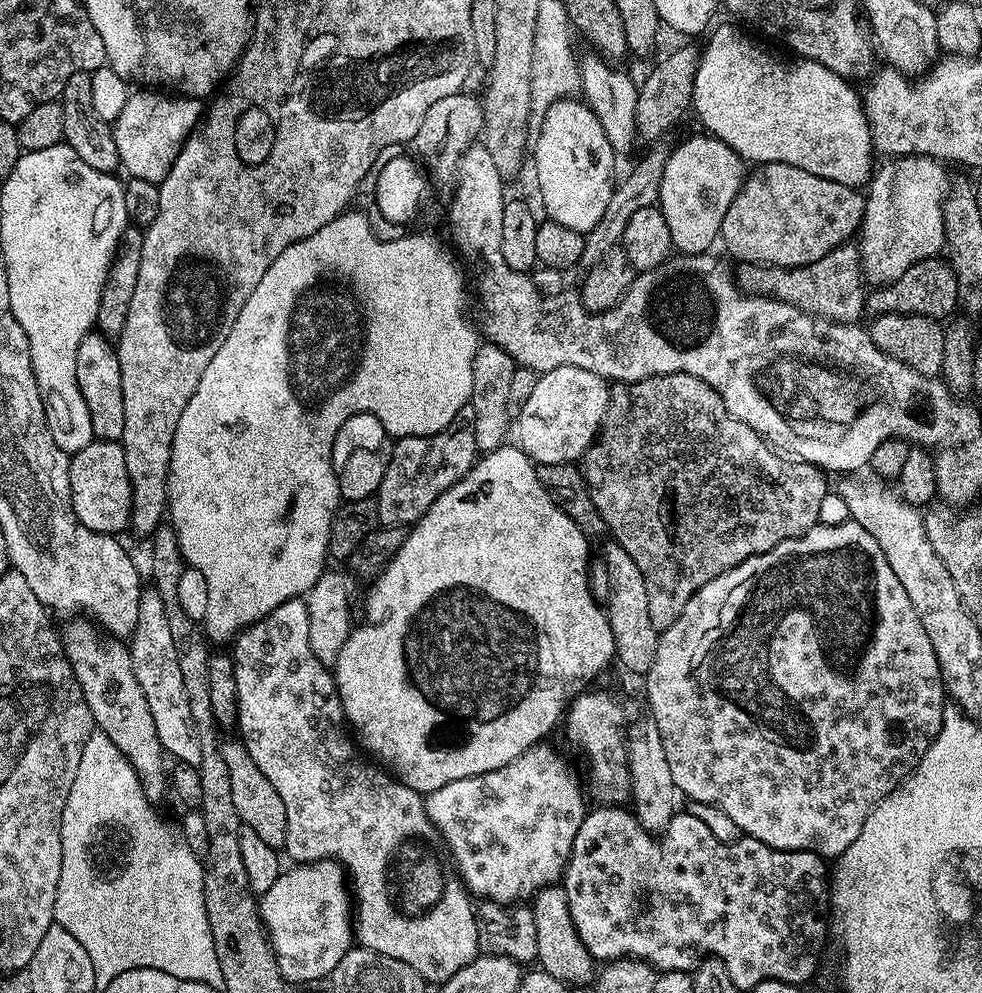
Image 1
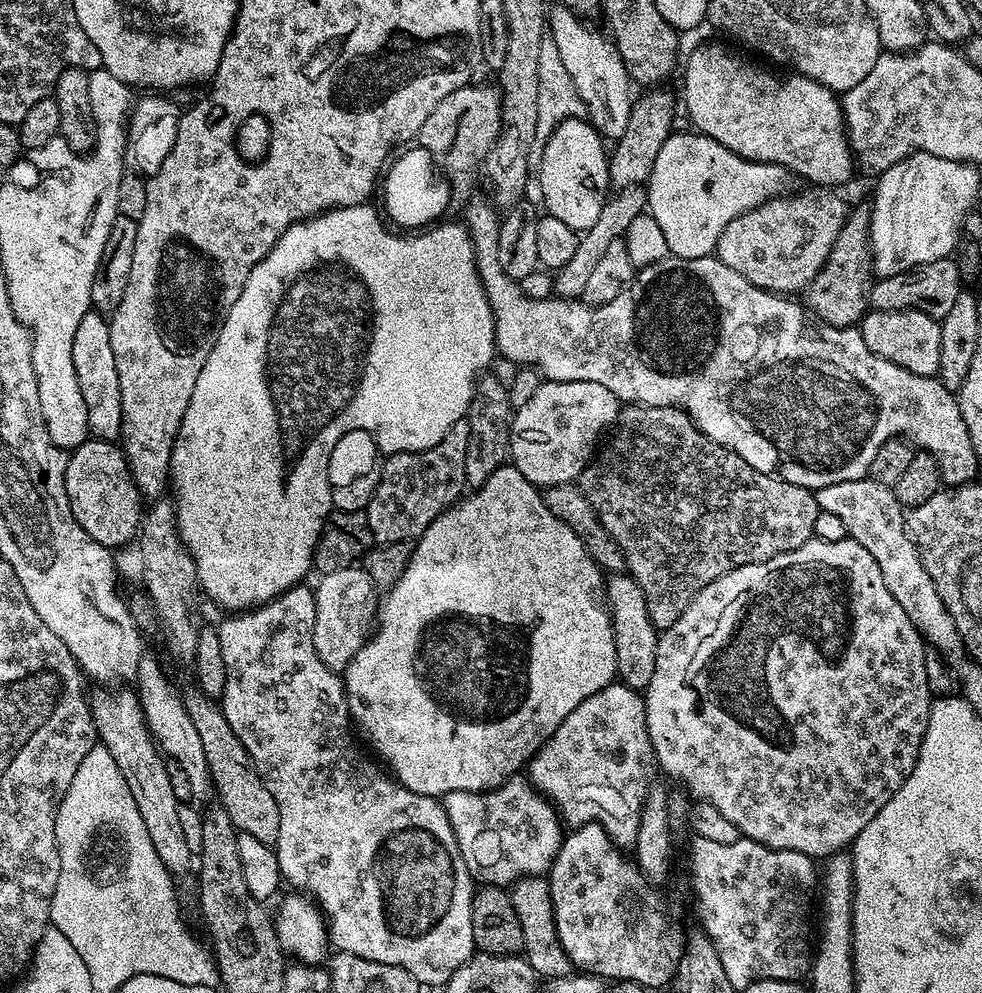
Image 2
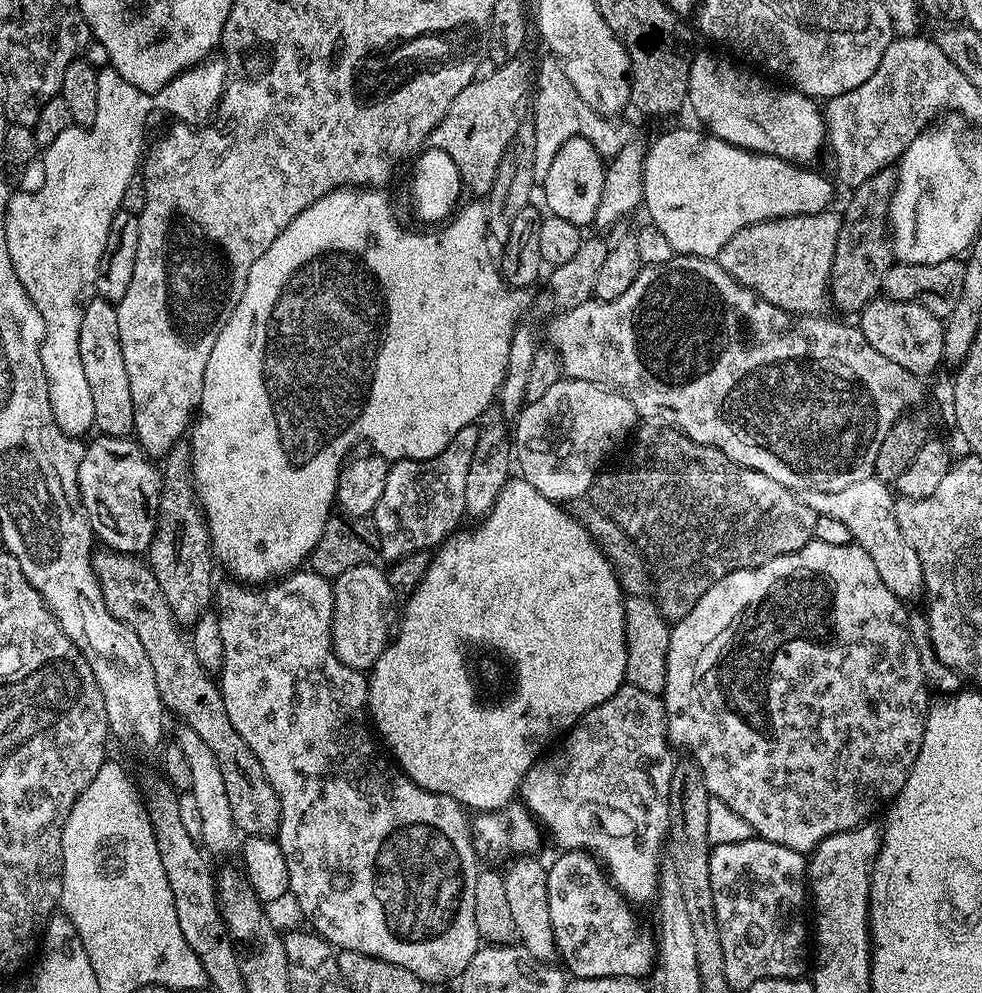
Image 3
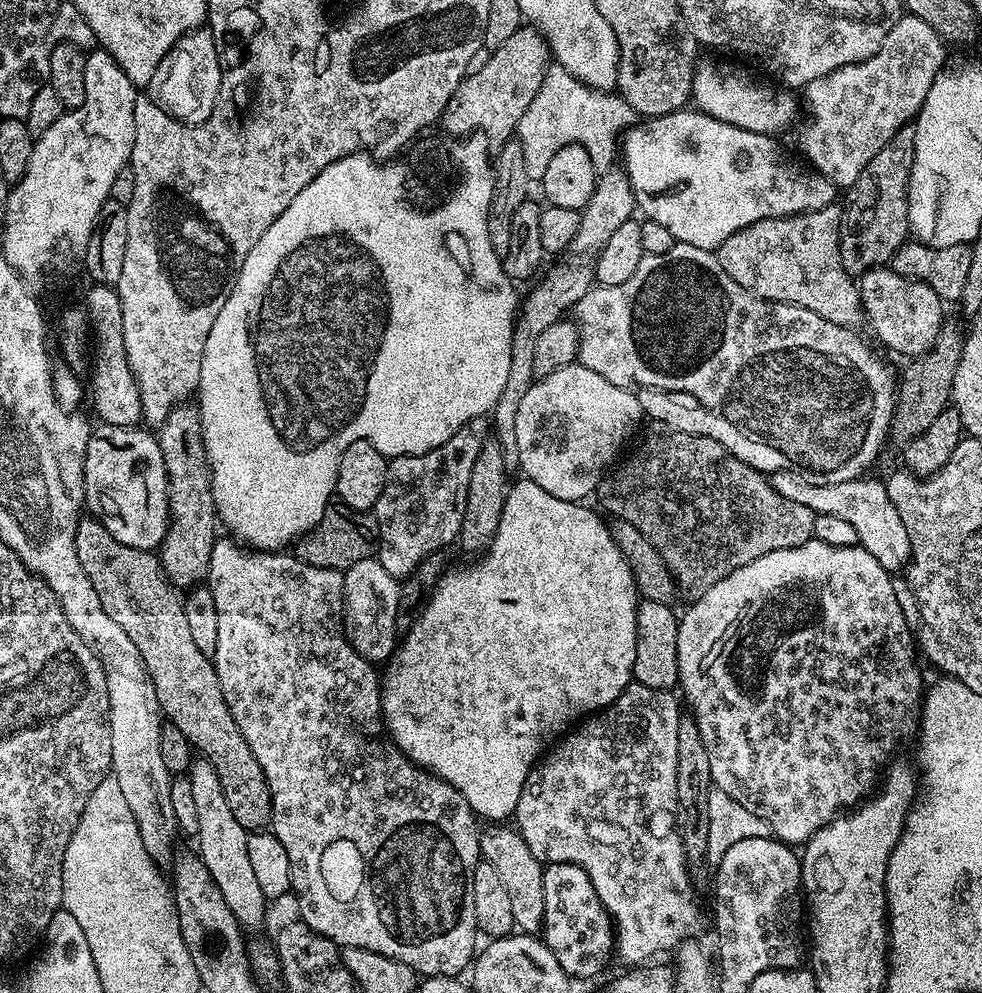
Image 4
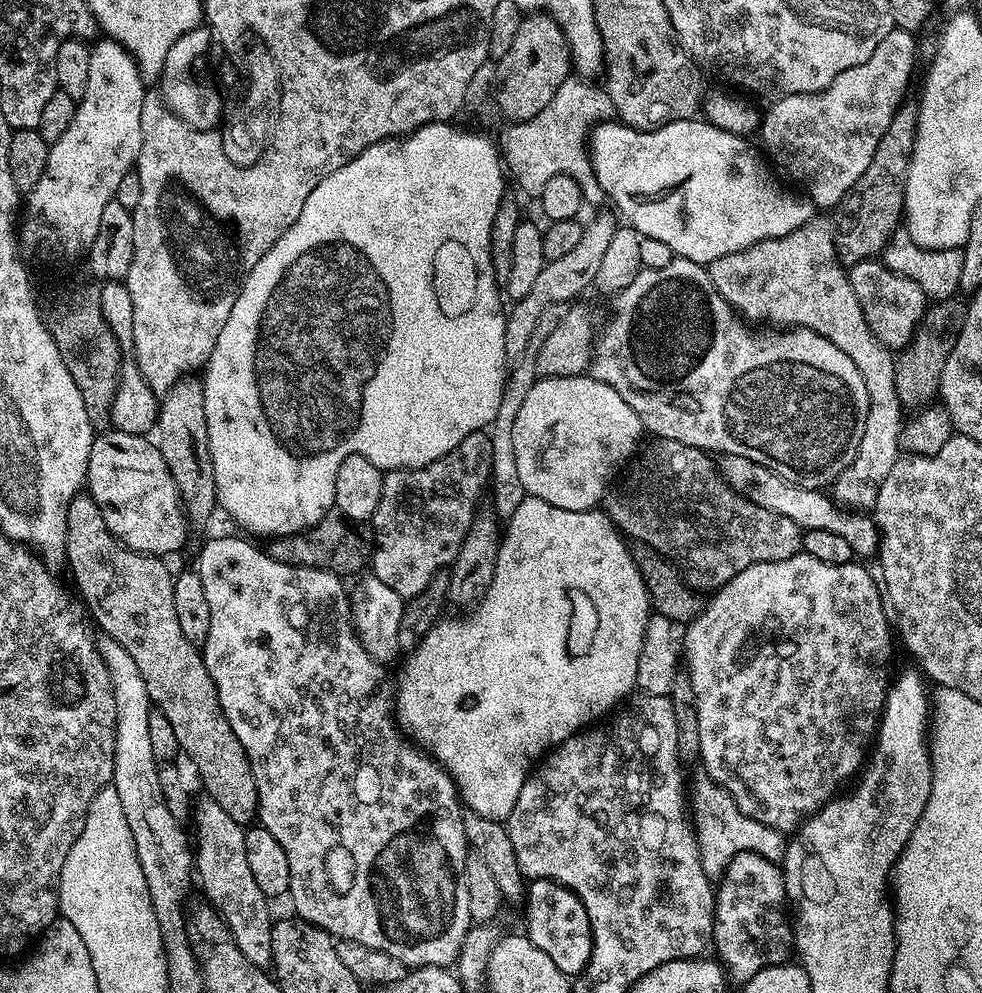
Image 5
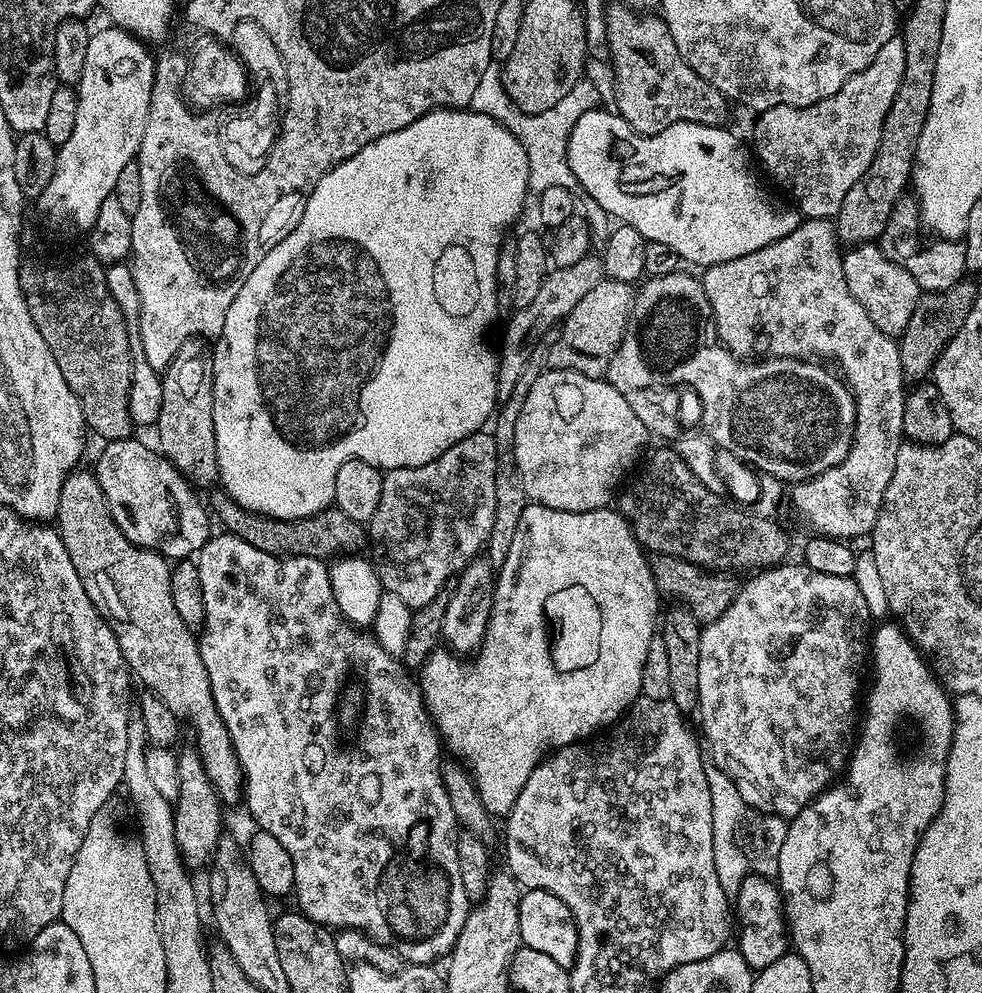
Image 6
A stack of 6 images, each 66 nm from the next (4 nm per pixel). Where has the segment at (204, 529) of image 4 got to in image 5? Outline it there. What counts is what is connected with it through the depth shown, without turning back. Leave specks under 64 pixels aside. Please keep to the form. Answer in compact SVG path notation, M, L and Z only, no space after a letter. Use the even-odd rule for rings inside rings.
M192 374L183 376L178 383L172 385L167 392L163 393L162 399L160 400L160 419L156 421L154 432L155 435L160 435L160 440L158 439L158 447L160 449L160 453L162 454L162 458L166 462L166 466L170 470L170 474L174 478L174 482L180 491L180 502L184 506L185 517L187 517L193 525L206 523L207 520L211 518L212 511L217 511L218 505L216 503L216 483L214 482L214 462L210 458L210 442L208 441L208 431L206 430L206 402L204 401L203 379L197 378Z

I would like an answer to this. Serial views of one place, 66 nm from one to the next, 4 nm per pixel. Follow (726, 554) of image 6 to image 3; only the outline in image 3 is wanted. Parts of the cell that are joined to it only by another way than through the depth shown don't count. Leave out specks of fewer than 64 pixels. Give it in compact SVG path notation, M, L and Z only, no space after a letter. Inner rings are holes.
M679 430L656 432L648 444L640 444L632 452L632 461L621 468L601 471L593 481L590 500L601 512L622 526L637 541L656 540L654 562L654 599L664 619L680 620L726 574L743 568L765 564L770 558L797 552L816 536L816 511L799 500L793 489L766 478L758 470L735 464L722 450L709 444L694 442Z

